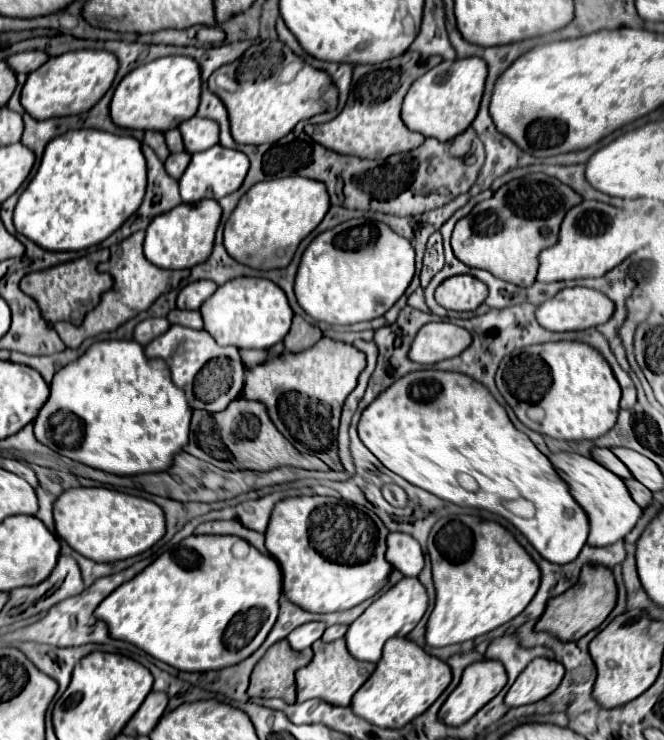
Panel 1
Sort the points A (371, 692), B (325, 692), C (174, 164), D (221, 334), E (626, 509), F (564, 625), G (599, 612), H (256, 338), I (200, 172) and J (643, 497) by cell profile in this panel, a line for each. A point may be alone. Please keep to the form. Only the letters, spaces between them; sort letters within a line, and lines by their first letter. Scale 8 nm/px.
A
B
C
D H
E
F G
I
J

